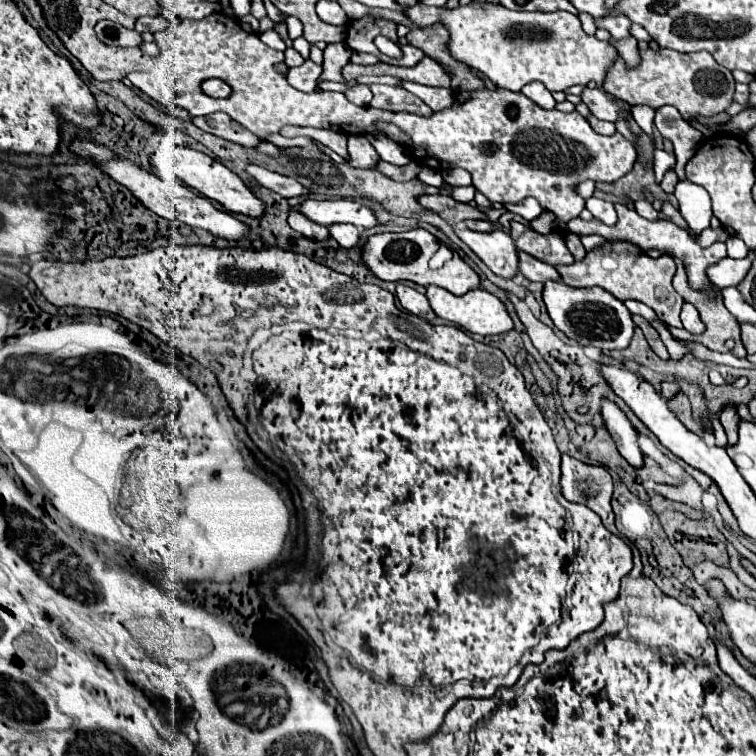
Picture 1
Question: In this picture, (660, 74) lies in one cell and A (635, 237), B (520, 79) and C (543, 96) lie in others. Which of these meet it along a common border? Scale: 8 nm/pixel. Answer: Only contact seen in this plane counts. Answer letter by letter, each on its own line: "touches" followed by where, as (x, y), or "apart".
A: apart
B: touches (608, 69)
C: apart

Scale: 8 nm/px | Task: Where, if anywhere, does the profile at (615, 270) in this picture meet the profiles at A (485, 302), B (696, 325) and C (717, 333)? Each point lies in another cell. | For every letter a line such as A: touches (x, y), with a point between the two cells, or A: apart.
A: apart
B: touches (679, 315)
C: touches (672, 281)

